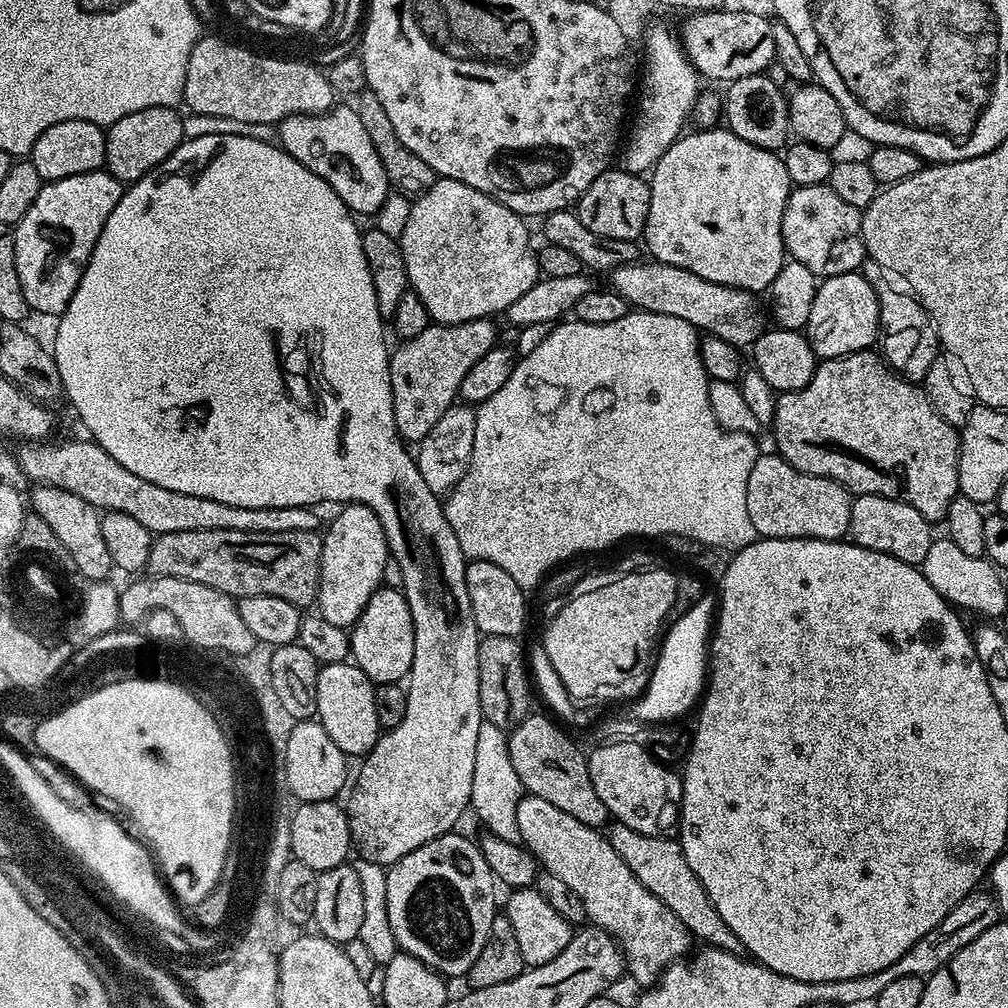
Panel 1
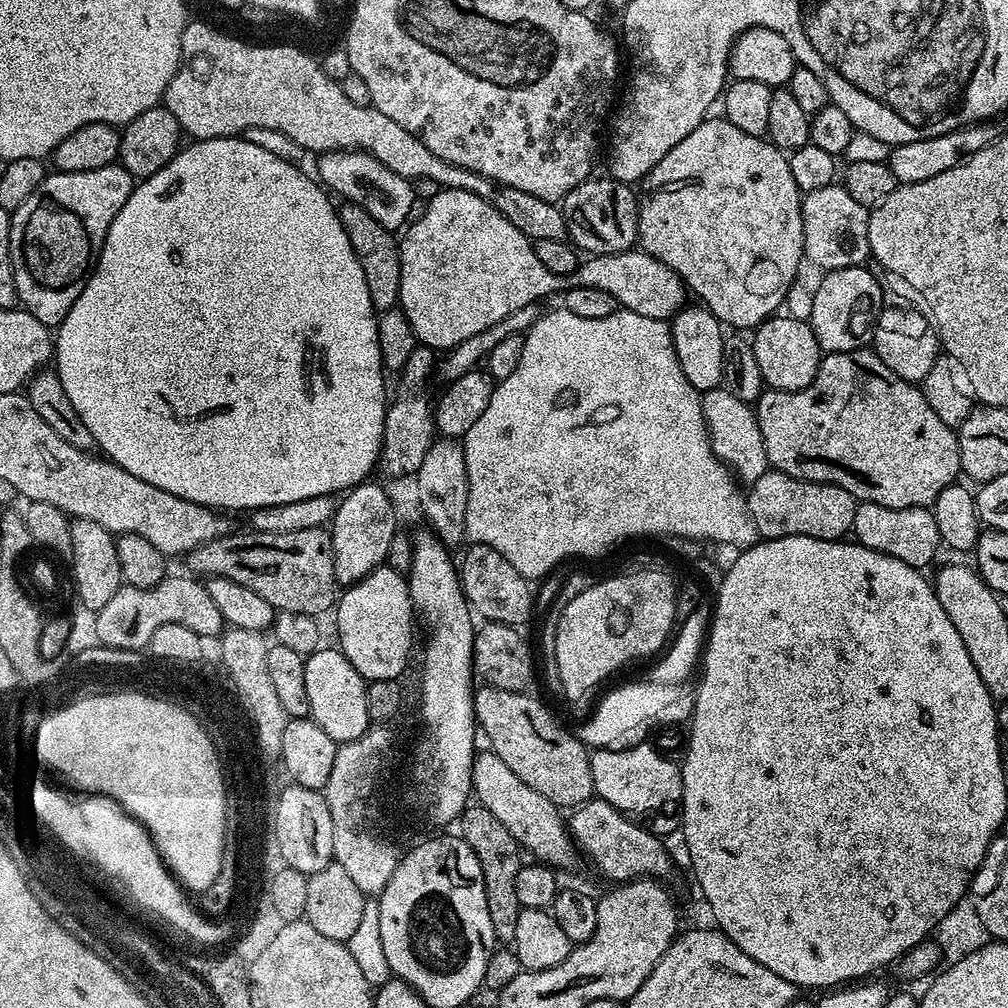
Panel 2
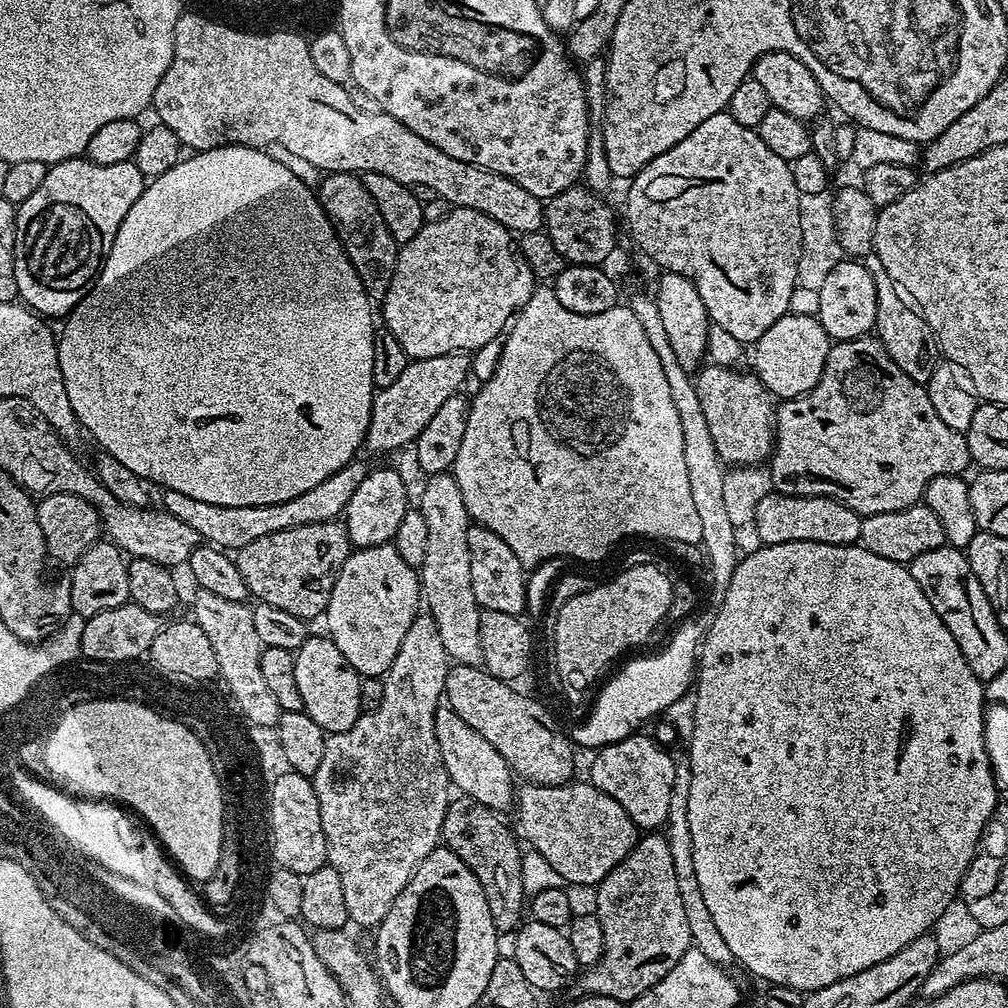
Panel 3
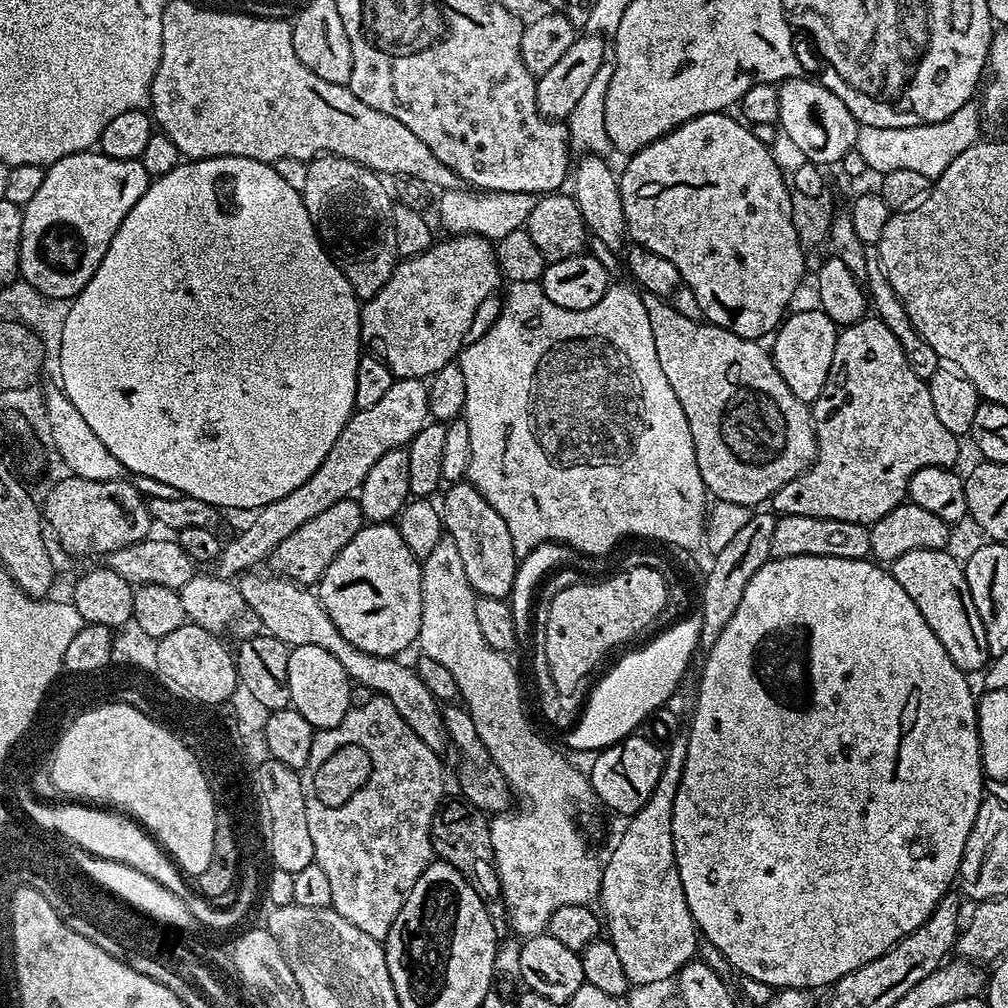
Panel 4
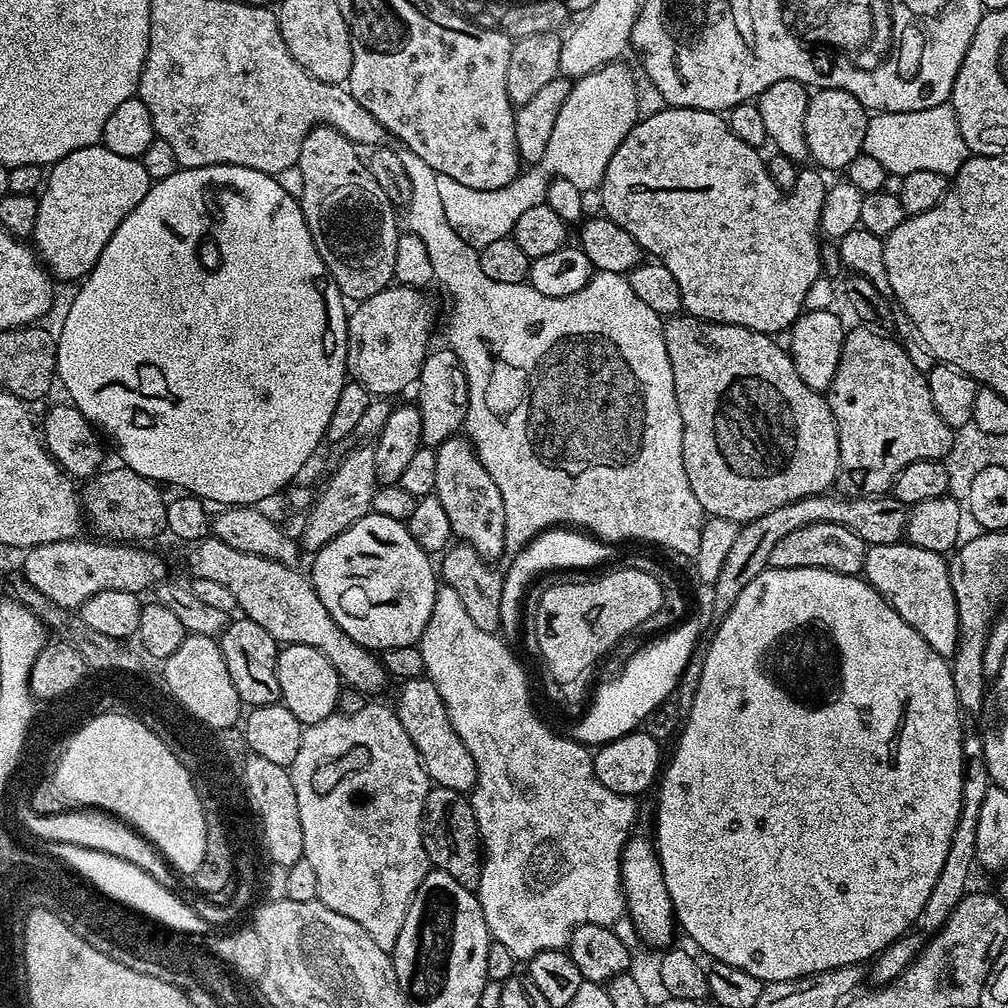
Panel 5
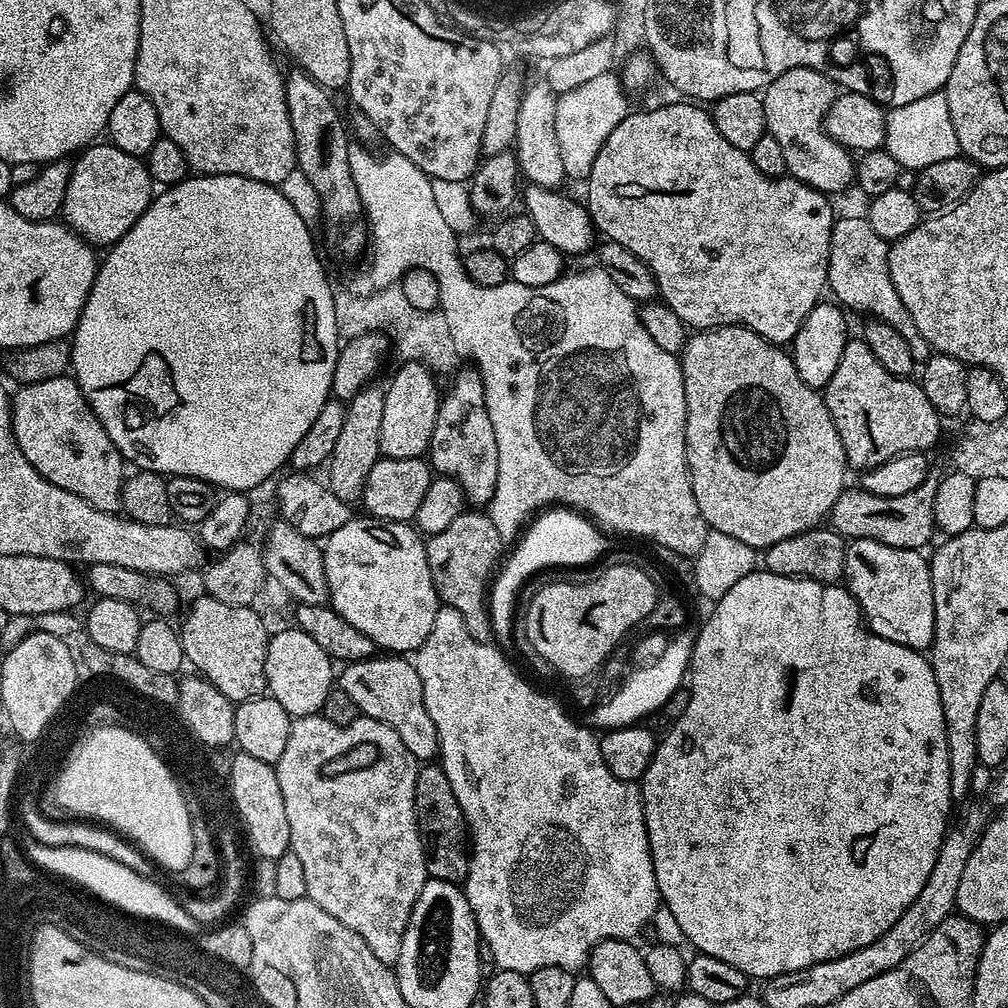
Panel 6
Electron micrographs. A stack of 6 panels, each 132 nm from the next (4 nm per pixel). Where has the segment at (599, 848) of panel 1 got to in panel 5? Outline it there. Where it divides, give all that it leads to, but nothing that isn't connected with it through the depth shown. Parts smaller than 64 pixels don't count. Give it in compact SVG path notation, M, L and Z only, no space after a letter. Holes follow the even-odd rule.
M215 538L195 541L189 548L192 548L188 552L189 577L218 582L219 585L232 592L237 609L243 611L241 613L245 619L262 626L266 634L275 638L277 645L314 646L314 650L321 652L330 662L330 666L334 666L334 670L347 687L357 688L366 694L380 692L387 684L390 684L390 677L384 668L383 659L373 649L364 648L358 642L354 642L354 638L350 638L350 634L346 634L346 630L342 630L342 626L334 622L333 616L326 610L326 606L322 605L322 600L313 590L311 579L305 573L302 575L298 572L299 569L284 565L277 560L236 550L236 548L226 546L226 542Z

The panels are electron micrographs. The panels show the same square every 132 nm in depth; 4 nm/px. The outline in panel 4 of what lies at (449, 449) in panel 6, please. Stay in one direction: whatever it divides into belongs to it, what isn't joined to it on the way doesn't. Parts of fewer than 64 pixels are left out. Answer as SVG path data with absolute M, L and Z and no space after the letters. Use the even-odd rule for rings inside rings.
M461 482L445 494L442 515L444 531L451 536L454 546L458 546L466 578L477 597L508 600L514 590L518 557L514 542L510 542L510 530L506 530L506 522L502 522L502 514L482 498L473 484Z

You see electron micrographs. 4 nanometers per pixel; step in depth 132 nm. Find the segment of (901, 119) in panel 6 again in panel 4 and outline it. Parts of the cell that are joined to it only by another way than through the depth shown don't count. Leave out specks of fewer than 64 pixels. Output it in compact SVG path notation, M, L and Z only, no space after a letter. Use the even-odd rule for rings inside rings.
M970 102L962 106L962 110L954 110L950 118L937 124L919 124L905 128L883 128L882 126L860 125L856 135L858 154L866 158L869 169L873 173L883 174L894 170L915 170L918 174L926 174L929 178L940 176L962 150L981 139L980 120L982 108L979 103Z

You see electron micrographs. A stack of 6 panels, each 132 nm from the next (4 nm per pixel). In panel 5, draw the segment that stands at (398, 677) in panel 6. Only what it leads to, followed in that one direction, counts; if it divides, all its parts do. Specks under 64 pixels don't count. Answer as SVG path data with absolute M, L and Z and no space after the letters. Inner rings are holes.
M419 676L403 681L399 688L400 693L396 696L394 711L398 722L402 722L402 730L406 730L406 734L410 734L410 742L414 742L420 760L428 772L429 781L438 788L454 790L461 794L471 793L476 787L476 763L470 750L466 750L466 742L458 738L450 722L446 702L442 702L438 686L434 686L432 680Z

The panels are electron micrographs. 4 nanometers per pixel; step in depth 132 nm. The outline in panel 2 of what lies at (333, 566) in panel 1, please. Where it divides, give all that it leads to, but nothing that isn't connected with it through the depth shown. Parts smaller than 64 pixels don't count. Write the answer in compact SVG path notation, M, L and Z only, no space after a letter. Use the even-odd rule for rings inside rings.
M373 482L356 485L337 503L330 521L332 549L334 550L334 574L340 586L357 584L387 561L390 542L398 530L396 512L392 500Z

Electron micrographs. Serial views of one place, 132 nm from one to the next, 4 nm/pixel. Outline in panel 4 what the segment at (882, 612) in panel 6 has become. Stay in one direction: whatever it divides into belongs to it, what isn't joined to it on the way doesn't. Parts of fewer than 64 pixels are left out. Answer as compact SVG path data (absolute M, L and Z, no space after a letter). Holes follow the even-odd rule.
M942 548L910 550L910 554L902 554L902 558L891 561L890 571L902 590L914 598L930 630L938 634L938 642L942 642L946 654L950 654L950 662L954 662L954 666L958 666L965 674L980 674L990 663L986 626L982 626L982 618L978 618L978 606L974 606L974 598L970 598L964 565L950 553Z

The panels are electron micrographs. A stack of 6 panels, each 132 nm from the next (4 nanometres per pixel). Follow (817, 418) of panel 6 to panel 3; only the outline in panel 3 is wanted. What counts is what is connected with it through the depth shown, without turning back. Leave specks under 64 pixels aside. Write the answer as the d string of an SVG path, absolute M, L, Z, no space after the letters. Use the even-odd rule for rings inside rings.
M705 363L694 376L696 393L721 461L728 466L760 466L771 457L776 442L774 398L751 371L740 371Z

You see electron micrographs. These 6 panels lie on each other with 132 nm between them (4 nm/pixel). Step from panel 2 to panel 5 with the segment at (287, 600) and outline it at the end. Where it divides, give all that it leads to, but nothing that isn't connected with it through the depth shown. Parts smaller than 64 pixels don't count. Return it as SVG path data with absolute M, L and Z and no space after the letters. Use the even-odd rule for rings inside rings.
M374 447L356 448L353 452L348 452L340 460L340 465L336 468L336 473L332 477L329 475L328 489L316 500L316 505L308 512L308 517L304 520L304 533L298 536L299 543L303 551L308 554L319 552L326 542L338 538L342 530L350 530L358 518L368 515L373 511L376 500L376 488L378 481L374 470Z

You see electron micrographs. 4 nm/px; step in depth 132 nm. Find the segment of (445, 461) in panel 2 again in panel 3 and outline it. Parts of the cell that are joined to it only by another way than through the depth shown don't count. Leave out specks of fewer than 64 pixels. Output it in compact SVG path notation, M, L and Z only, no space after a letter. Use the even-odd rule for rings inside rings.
M448 472L428 476L425 481L418 504L430 529L426 534L426 562L418 569L422 600L437 623L438 634L442 634L442 646L446 646L449 661L479 665L482 609L474 598L474 586L470 582L470 546L466 546L470 517L466 502L462 502L462 490L458 490L458 482Z

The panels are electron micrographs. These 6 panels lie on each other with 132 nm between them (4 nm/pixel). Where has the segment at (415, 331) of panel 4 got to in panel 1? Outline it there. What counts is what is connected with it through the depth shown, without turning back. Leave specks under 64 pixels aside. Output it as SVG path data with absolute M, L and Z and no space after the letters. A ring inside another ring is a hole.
M437 178L428 190L412 200L410 218L406 218L406 226L398 239L411 291L422 298L429 321L461 324L496 318L499 312L500 315L507 313L509 306L541 279L536 252L524 224L527 224L525 217L482 194L482 190L474 190L474 186L466 186L466 182L457 180ZM637 260L613 268L610 279L613 291L626 298L631 307L639 311L681 317L683 321L694 325L697 331L722 338L739 348L751 347L766 330L766 310L765 307L763 310L757 293L709 282L684 267L672 267L660 261Z

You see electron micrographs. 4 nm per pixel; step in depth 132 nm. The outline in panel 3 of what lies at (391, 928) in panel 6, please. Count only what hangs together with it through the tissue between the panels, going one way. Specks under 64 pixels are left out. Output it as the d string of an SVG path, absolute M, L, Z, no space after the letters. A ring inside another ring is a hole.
M417 613L414 622L410 624L410 630L406 630L402 638L402 646L398 646L398 654L394 654L394 662L390 670L382 677L384 681L382 702L378 702L374 710L361 711L354 726L350 726L350 730L334 732L328 736L326 742L328 756L340 756L340 758L328 758L326 766L320 763L316 773L310 777L318 778L316 793L318 800L322 800L318 802L318 814L322 816L322 834L326 834L327 863L334 870L338 870L338 878L342 878L342 894L346 898L349 921L353 925L356 923L360 928L369 928L369 930L379 928L386 914L390 914L390 906L394 906L394 898L398 898L398 894L406 890L410 878L416 873L420 863L441 843L440 831L448 809L450 781L446 766L442 762L442 750L438 750L438 738L434 734L434 718L437 708L442 704L449 667L450 661L446 654L446 646L442 646L442 634L438 634L438 626L432 614ZM354 750L360 756L364 756L366 752L372 752L374 760L380 754L380 760L382 760L380 778L374 778L374 780L380 780L380 784L378 782L374 784L372 810L354 810L356 800L358 804L366 806L368 792L352 792L352 794L364 794L364 796L344 796L338 790L334 790L330 782L330 774L332 774L330 764L344 764L348 760L354 760Z

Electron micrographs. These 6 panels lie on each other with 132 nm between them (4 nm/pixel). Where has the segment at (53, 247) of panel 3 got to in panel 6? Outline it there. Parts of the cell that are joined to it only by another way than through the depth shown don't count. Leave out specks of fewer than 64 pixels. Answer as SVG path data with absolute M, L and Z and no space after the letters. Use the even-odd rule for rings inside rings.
M111 142L100 143L93 143L75 157L70 182L66 186L62 220L67 227L78 233L89 244L111 246L122 239L126 230L130 230L130 226L134 226L134 222L138 222L138 218L152 203L154 181L152 175L148 172L147 163L141 157L126 154L126 150L118 150Z

